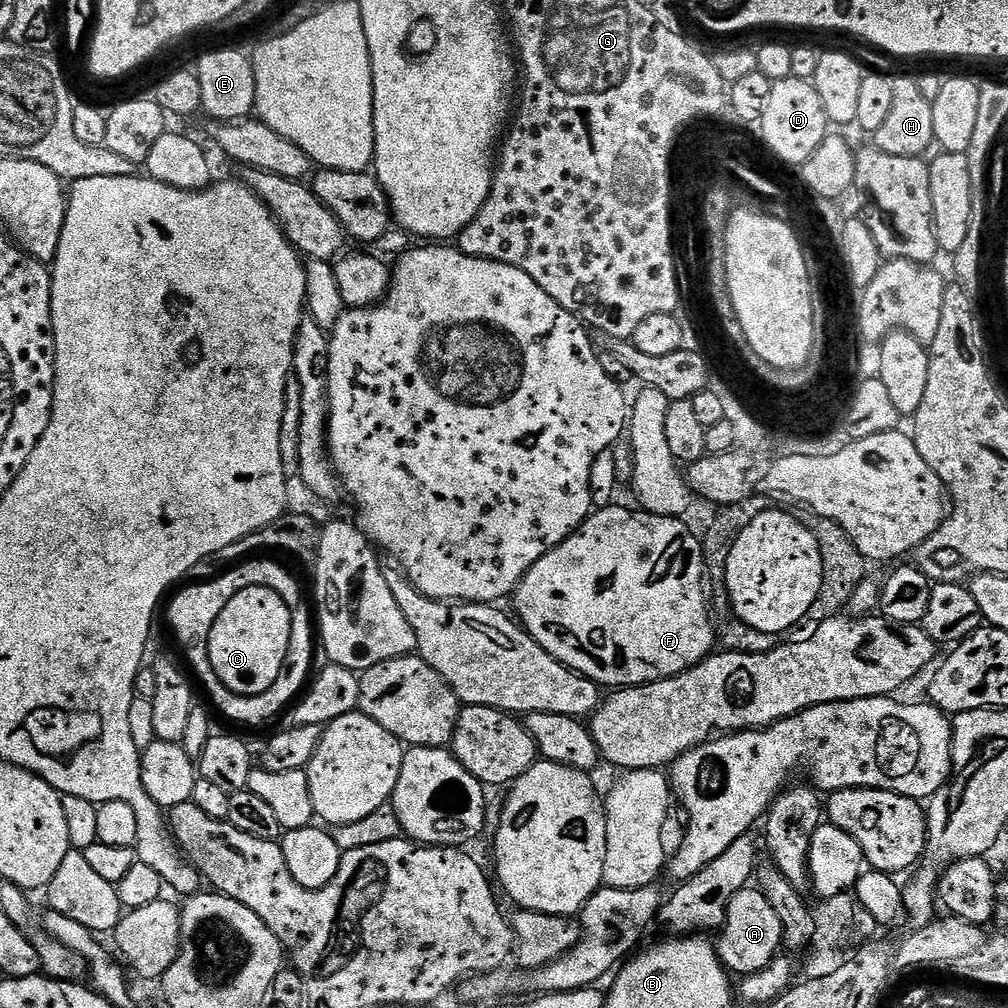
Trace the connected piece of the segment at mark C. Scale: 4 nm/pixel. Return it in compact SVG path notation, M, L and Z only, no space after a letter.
M250 586L235 594L227 603L210 631L209 658L214 674L218 674L231 692L258 696L270 690L293 647L292 616L293 609L288 608L286 602L266 586Z

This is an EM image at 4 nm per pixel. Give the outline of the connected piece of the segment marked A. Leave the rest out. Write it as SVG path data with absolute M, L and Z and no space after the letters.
M749 886L738 890L738 894L730 898L728 916L724 919L719 936L718 951L721 962L729 973L736 975L737 972L737 977L743 978L767 968L776 959L784 943L782 918L778 918L778 910L774 910L774 906L766 902L759 887Z

